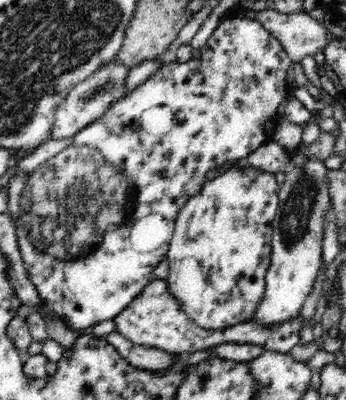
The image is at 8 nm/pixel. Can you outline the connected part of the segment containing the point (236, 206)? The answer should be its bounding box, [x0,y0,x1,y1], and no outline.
[165,165,279,330]

